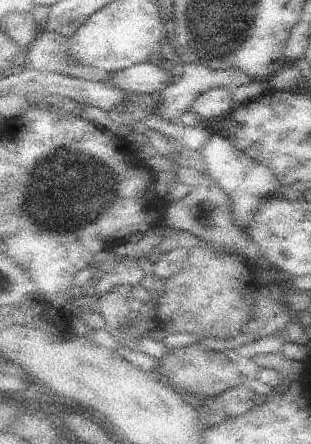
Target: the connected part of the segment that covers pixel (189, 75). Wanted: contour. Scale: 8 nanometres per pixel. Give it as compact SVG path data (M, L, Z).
M183 64L176 82L162 91L158 107L148 112L169 123L179 122L179 117L185 111L190 111L195 99L204 91L211 88L225 88L228 85L244 86L251 80L255 79L237 68L213 71L204 65Z

